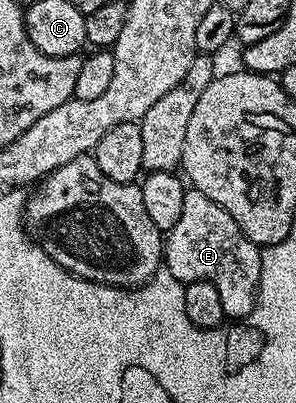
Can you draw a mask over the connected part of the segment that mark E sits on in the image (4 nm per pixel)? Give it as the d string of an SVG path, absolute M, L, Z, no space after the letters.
M185 189L185 204L173 228L166 231L163 244L163 262L173 276L184 284L209 280L221 296L221 308L231 320L243 320L255 306L255 297L261 280L261 250L237 228L233 216L213 204L205 192Z

